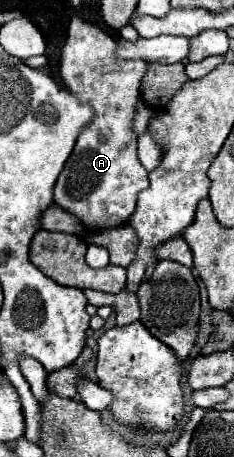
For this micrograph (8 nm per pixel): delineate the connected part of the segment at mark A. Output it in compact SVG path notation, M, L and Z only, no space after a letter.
M80 17L70 21L68 39L62 47L60 75L80 103L92 105L94 119L78 135L76 147L54 187L54 203L72 211L90 231L128 223L136 211L138 193L148 187L146 169L136 155L136 133L132 129L146 61L120 59L116 49L116 39L100 27Z

